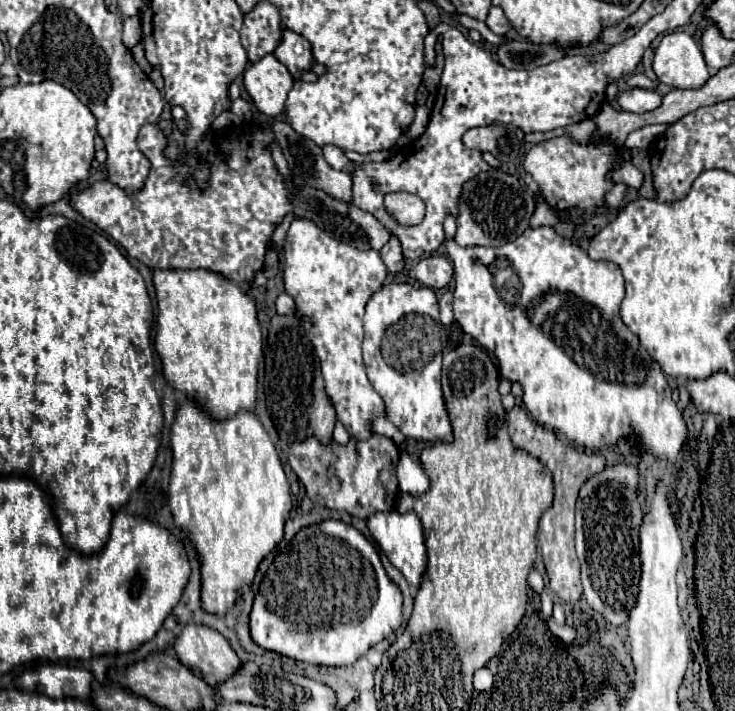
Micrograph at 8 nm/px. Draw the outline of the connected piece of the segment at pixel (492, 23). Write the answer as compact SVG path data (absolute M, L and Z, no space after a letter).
M493 7L493 9L489 11L485 23L487 23L487 27L489 27L495 35L507 35L507 31L511 29L511 23L507 21L503 9L499 9L499 7Z

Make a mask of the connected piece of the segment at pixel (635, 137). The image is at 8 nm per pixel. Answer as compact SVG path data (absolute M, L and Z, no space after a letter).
M647 125L647 127L641 127L641 129L633 131L627 137L625 147L627 149L647 149L653 143L653 137L665 133L667 129L669 129L669 125Z

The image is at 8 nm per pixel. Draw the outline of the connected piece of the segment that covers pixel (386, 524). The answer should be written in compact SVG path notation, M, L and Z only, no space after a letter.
M411 511L411 513L375 513L367 519L367 527L371 531L371 537L375 539L375 543L379 545L379 549L387 555L387 559L391 561L393 567L397 567L405 579L409 581L409 585L419 587L421 583L421 575L425 571L425 563L427 563L427 555L425 555L425 543L423 543L423 527L419 517Z

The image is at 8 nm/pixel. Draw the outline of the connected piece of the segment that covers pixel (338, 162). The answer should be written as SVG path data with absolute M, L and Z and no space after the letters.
M325 145L323 147L323 155L325 155L325 161L333 167L333 169L341 169L341 171L347 171L351 173L353 171L353 163L343 155L343 151L335 145Z

